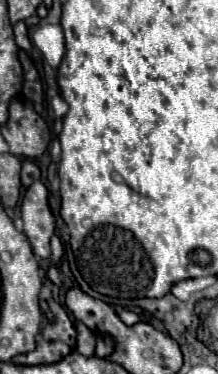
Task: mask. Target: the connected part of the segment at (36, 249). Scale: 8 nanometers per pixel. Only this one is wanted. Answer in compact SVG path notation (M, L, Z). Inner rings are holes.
M41 180L27 188L21 204L21 218L33 254L39 258L49 258L49 238L55 230L55 218L47 206L47 188Z

